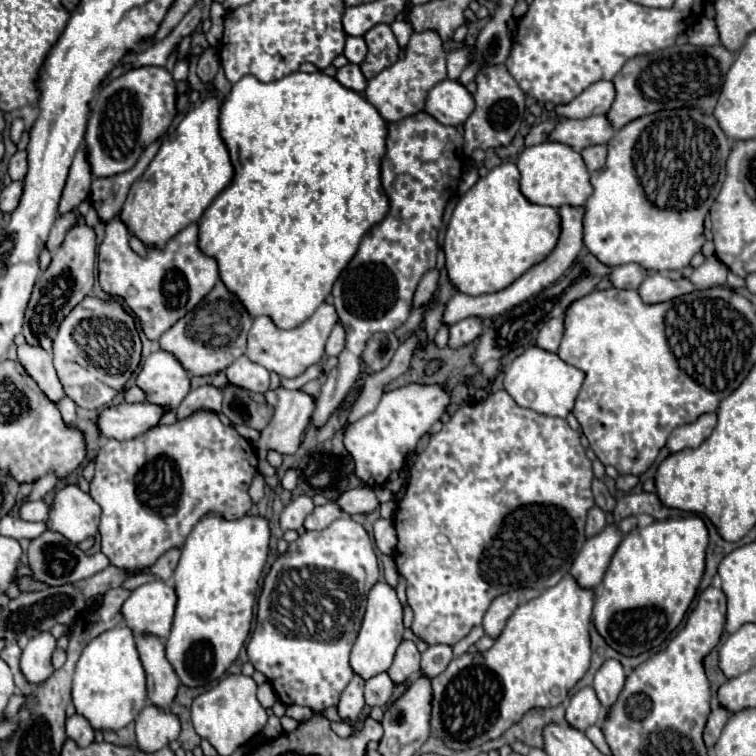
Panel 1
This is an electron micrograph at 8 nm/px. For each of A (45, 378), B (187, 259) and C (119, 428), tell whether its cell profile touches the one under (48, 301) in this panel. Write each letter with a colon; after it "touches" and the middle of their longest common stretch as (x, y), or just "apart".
A: touches (37, 344)
B: touches (96, 251)
C: apart

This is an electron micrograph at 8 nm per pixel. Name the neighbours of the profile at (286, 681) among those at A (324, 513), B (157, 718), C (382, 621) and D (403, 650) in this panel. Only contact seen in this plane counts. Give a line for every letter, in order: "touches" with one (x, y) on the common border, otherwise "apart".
A: touches (328, 525)
B: apart
C: touches (358, 631)
D: apart

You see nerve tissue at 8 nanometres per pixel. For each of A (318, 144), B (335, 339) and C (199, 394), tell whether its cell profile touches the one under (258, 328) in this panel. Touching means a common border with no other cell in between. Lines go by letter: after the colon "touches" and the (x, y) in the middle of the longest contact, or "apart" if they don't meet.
A: touches (287, 328)
B: touches (327, 338)
C: apart

